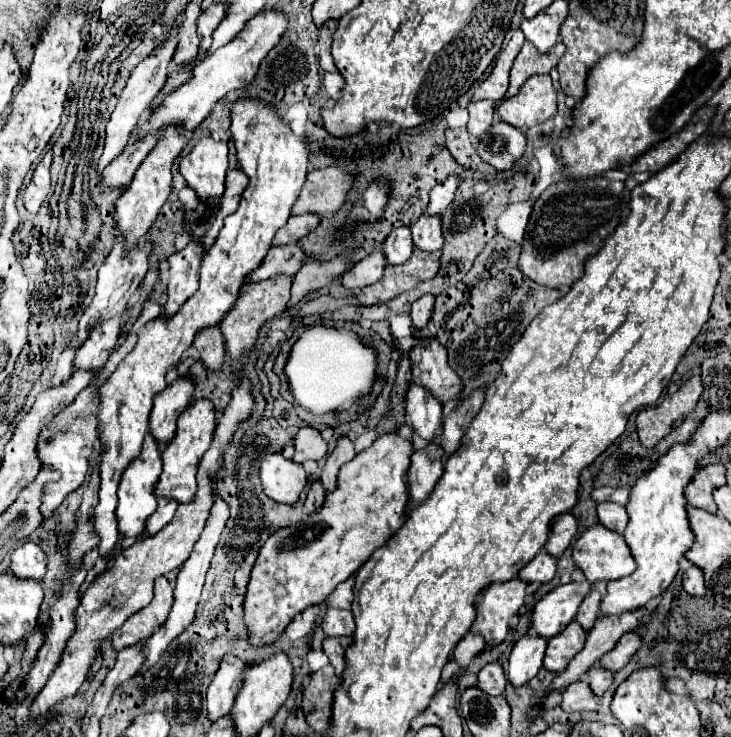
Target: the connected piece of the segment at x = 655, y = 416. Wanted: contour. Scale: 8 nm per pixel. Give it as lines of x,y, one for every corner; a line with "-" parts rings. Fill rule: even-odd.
691,377
673,395
665,395
663,403
639,411
639,441
651,449
673,431
697,405
703,393
701,377

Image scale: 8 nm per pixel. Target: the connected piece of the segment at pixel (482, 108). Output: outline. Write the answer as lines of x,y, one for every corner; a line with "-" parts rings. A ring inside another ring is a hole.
489,99
471,101
467,105
467,111
469,111
467,129
473,137
479,139
479,135
487,133
487,127
491,127
491,123
493,123
493,107
495,107
495,103

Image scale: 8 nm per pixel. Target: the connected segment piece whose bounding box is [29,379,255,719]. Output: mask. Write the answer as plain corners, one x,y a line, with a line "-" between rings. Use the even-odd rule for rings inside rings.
247,379
241,381
241,387
237,387
233,391
233,399
227,405
227,409
223,411
223,415
219,417
219,425
215,429
211,447
207,449
207,453
203,455
203,459
199,461
199,471
197,471
197,497
193,503
189,505
179,505
175,511
175,517
171,523
167,523
167,527
163,527
157,535
135,541
131,547
123,549
107,567
107,571
103,571
103,575
99,575
91,587
83,593
81,605
77,607
77,629
75,633
69,637
67,647
63,651
61,657
61,665
53,671
51,679
47,681
47,687
33,699
31,703
31,719
37,719
39,715
45,715
49,711
55,709
57,703
61,703
65,697
73,697
77,693
77,689
81,687
85,675
87,675
87,667
91,667
91,659
95,659
95,653
101,645
101,641
105,637
109,637
115,629
119,629
129,615
141,611
147,603
151,603
151,595
153,595
153,581
155,577
173,571
177,567
181,567
187,561
187,555
191,553
191,547
195,545
195,539
199,539
201,531
203,531
206,521
209,517
209,509
213,503
213,485
211,481
215,479
215,473
219,469
223,451
237,425
249,417
251,409
253,409
253,397
251,397
251,383

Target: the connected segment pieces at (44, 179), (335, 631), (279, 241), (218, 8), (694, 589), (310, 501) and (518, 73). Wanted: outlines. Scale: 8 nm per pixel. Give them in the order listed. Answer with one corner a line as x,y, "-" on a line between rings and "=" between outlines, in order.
45,153
45,157
39,161
39,165
33,171
31,183
27,185
25,193
23,193
23,205
29,213
37,213
41,203
45,201
47,193
49,193
49,165
51,165
53,153
=
329,607
329,609
325,611
325,615
323,615
321,629
323,629
325,635
329,635
329,637
339,637
339,635
351,637
353,631
355,631
355,621
353,621
351,611
=
303,213
297,217
291,217
287,221
285,227
281,227
273,239
273,247
279,245
289,245
289,243
297,243
303,235
307,235
309,231
313,231
319,225
319,217
311,215
311,213
=
211,3
197,21
197,37
201,39
201,49
207,49
211,45
211,35
215,27
219,25
219,19
223,19
225,3
=
689,567
683,573
683,589
689,595
705,595
705,585
703,585
703,571
699,567
=
315,479
311,483
311,489
307,493
307,499
305,499
305,505
303,505
303,513
305,515
311,515
313,511
317,511
321,505
323,505
323,499
325,499
325,489
321,485
319,479
=
525,41
519,55
515,57
515,63
511,67
511,83
509,83
509,91
505,97
513,97
517,95
519,87
535,73
549,73
553,67
557,67
559,59
563,57
565,53
565,45
563,43
557,43
553,45
549,51
541,53
541,51
535,51
535,47

